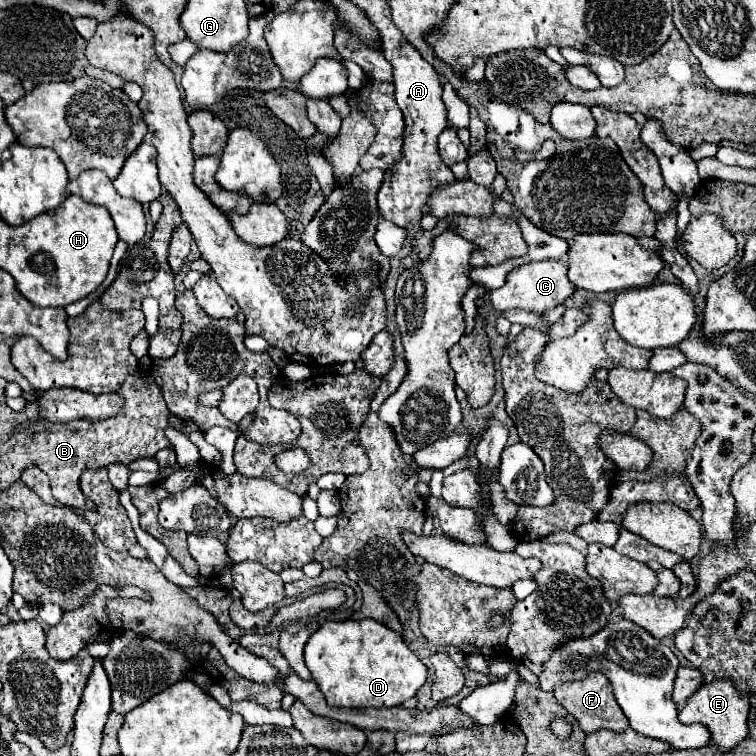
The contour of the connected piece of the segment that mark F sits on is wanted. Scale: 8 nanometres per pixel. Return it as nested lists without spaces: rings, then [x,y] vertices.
[[[592,672],[584,680],[560,684],[560,686],[556,686],[554,696],[556,696],[558,704],[568,708],[568,712],[576,716],[580,728],[586,734],[600,730],[600,728],[608,728],[614,732],[624,732],[628,728],[628,720],[624,718],[624,712],[620,710],[620,706],[616,706],[616,698],[612,694],[612,684],[608,682],[608,678],[604,678],[604,674]]]

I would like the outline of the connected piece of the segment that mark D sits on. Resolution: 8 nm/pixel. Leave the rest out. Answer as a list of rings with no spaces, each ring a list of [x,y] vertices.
[[[362,618],[362,620],[344,620],[344,622],[326,622],[322,624],[304,646],[304,662],[322,690],[326,702],[336,708],[392,708],[400,706],[404,700],[416,696],[424,686],[428,668],[412,654],[400,634],[386,628],[384,624]]]

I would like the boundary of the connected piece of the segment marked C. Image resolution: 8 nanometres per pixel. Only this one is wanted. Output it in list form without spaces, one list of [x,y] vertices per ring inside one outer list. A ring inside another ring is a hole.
[[[542,260],[542,262],[528,262],[522,266],[516,266],[506,276],[506,284],[498,290],[490,292],[490,304],[498,310],[510,310],[510,308],[522,308],[528,312],[546,312],[560,304],[564,304],[566,298],[570,298],[576,290],[572,282],[566,278],[568,264],[564,260]]]

